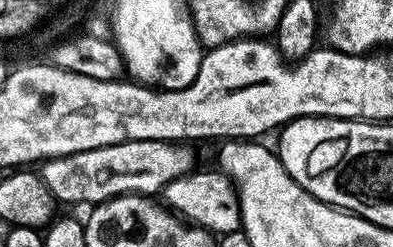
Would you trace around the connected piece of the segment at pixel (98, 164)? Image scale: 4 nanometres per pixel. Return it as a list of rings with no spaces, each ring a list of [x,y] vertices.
[[[126,139],[120,145],[104,145],[100,149],[88,149],[80,153],[72,153],[64,157],[45,160],[41,164],[40,174],[44,185],[59,204],[62,203],[86,203],[93,205],[103,203],[117,195],[148,195],[157,196],[176,177],[184,177],[195,170],[193,146],[185,142],[169,143],[168,141],[136,141]]]

